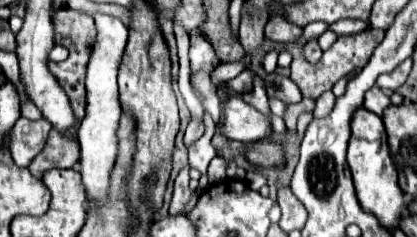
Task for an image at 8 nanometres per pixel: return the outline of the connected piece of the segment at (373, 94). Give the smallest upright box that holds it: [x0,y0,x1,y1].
[364,86,390,116]

